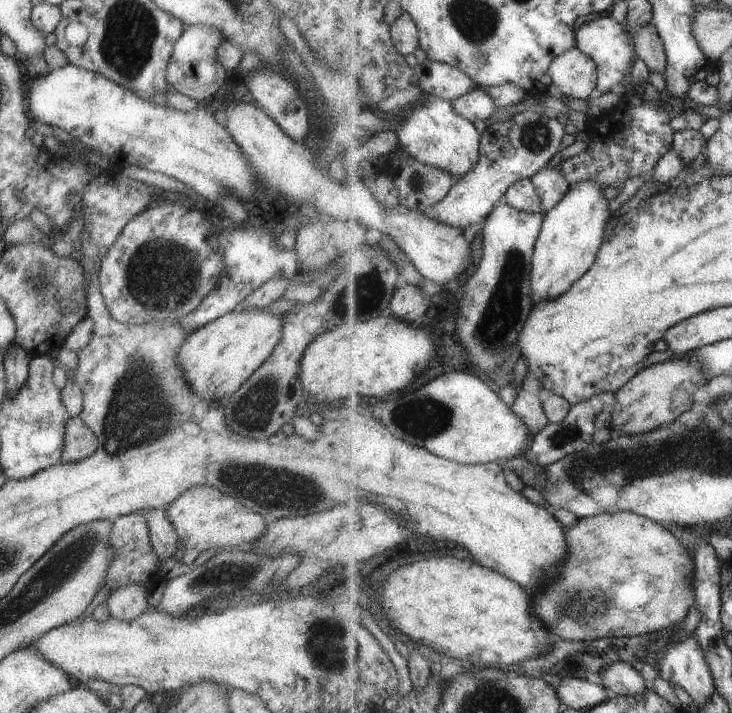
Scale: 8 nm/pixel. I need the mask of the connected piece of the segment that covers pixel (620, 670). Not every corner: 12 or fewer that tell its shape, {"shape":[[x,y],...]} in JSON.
{"shape":[[625,661],[603,667],[602,685],[615,696],[647,689],[641,672]]}

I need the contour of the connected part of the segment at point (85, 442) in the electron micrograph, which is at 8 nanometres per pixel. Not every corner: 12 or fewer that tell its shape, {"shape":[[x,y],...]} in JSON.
{"shape":[[77,417],[65,423],[60,462],[95,452],[97,436]]}

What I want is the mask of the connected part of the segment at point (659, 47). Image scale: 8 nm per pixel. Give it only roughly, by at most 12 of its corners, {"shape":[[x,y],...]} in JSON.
{"shape":[[655,23],[632,36],[637,56],[663,75],[668,65],[664,40]]}

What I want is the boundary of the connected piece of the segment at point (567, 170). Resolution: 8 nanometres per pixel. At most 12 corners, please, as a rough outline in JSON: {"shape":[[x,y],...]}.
{"shape":[[642,89],[588,117],[588,147],[557,161],[571,189],[649,181],[674,114]]}

